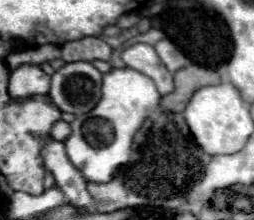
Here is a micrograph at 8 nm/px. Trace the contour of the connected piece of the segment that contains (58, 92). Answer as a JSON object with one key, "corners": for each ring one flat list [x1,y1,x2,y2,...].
{"corners":[[71,62,51,76,49,98,61,112,87,114,101,98,103,74,91,62]]}

